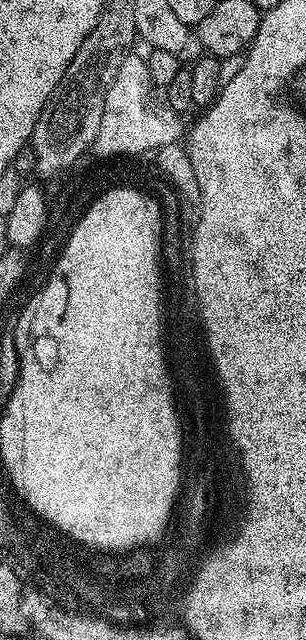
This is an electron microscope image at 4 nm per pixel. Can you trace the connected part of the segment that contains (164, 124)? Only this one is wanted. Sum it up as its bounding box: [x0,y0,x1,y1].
[99,52,178,154]

